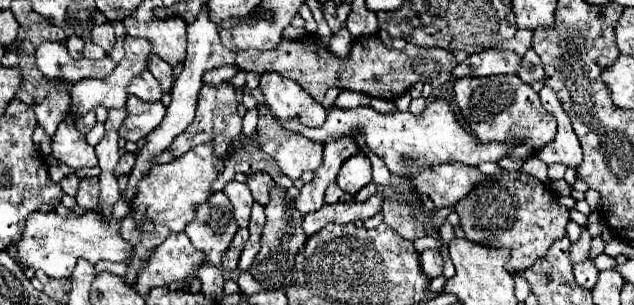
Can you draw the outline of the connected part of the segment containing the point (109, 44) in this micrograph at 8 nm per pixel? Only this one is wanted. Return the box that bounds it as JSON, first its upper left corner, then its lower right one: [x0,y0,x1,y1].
[91,21,115,55]

